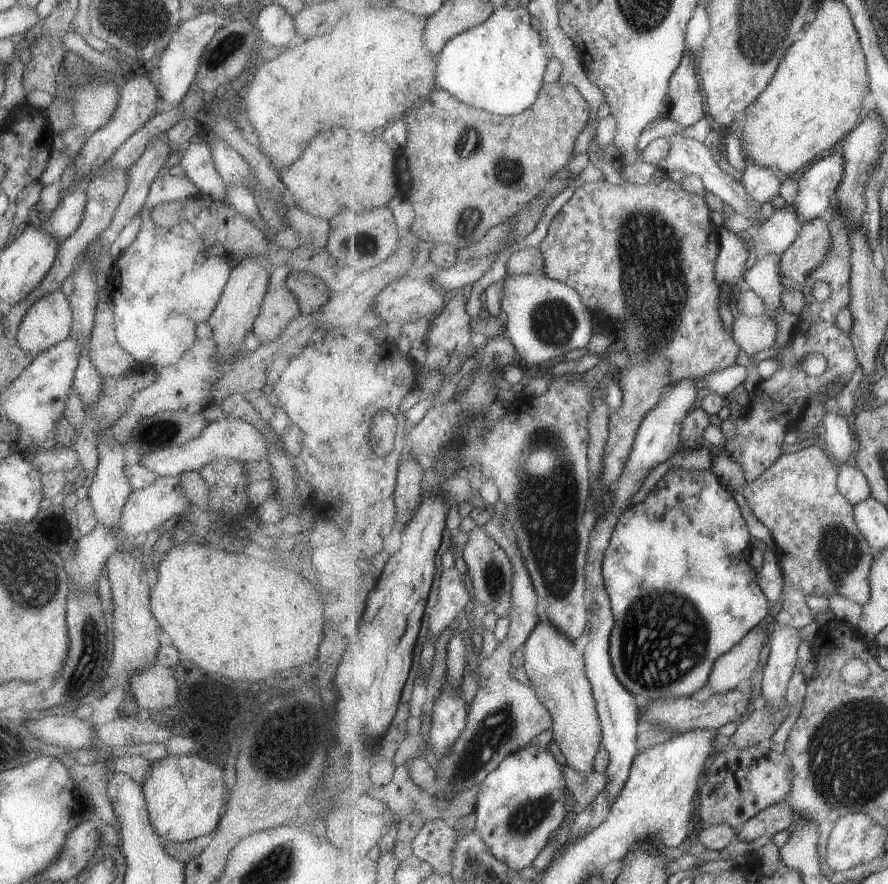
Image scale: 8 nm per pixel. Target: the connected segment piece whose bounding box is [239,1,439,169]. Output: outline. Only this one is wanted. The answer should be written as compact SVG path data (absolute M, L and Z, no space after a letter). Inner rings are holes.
M371 1L362 9L345 12L324 35L295 41L271 59L254 63L246 77L248 88L239 107L254 128L254 141L259 150L276 169L286 167L301 156L303 148L319 130L343 126L373 132L404 118L417 106L423 106L435 89L433 76L439 62L425 46L428 18Z

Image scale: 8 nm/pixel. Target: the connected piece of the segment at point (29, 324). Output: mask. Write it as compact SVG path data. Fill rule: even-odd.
M59 289L41 295L25 312L16 332L23 352L38 355L69 337L72 312Z

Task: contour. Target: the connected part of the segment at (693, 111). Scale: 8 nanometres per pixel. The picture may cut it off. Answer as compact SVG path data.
M687 51L668 88L669 118L684 127L709 116L698 68L698 56Z

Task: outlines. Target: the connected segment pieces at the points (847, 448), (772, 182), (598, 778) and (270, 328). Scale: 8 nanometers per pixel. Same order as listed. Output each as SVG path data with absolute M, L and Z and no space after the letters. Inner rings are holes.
M826 411L822 425L827 452L838 464L847 462L851 458L853 450L857 448L855 446L857 438L849 426L847 417L842 416L837 411Z
M744 158L742 183L748 190L749 196L758 204L769 202L773 196L779 194L781 178L773 168L757 164L754 158Z
M568 765L565 766L565 776L569 782L568 790L572 793L577 813L583 812L595 802L598 794L605 791L608 781L605 773L599 773L597 770L593 770L591 773L582 773Z
M287 287L269 288L263 297L259 314L252 324L252 331L259 344L267 344L270 340L277 340L277 334L283 332L286 324L299 316L303 316L298 307L295 295Z

